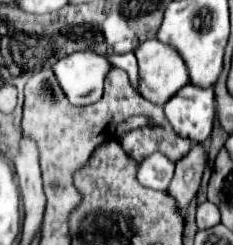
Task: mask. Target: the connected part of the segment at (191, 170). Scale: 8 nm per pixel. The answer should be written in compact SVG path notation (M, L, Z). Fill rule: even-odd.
M193 145L193 149L177 163L175 169L175 177L169 185L169 195L177 201L177 209L183 217L183 221L187 223L187 209L193 201L193 197L197 195L201 177L203 177L203 169L207 163L207 153L203 151L201 145Z

